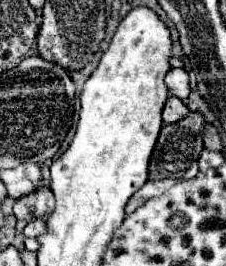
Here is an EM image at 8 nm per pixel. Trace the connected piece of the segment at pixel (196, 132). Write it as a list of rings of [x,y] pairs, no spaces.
[[[190,113],[188,117],[184,117],[180,123],[174,125],[164,125],[160,131],[160,137],[154,145],[154,153],[150,157],[150,167],[148,167],[148,181],[144,183],[144,187],[128,201],[126,205],[126,215],[134,213],[144,201],[162,195],[164,191],[168,191],[172,185],[192,179],[198,173],[198,155],[204,149],[202,143],[202,127],[204,127],[204,117],[200,113]]]

